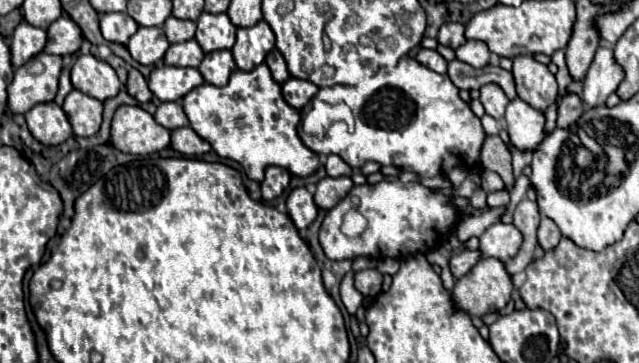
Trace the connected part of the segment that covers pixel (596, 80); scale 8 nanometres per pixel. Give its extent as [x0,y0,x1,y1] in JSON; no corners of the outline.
[583,45,623,107]

